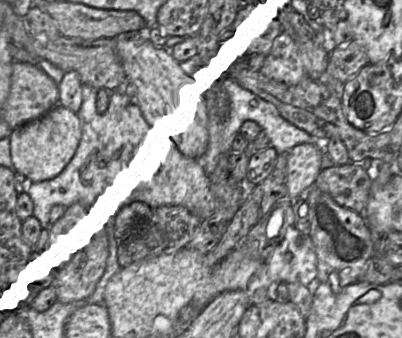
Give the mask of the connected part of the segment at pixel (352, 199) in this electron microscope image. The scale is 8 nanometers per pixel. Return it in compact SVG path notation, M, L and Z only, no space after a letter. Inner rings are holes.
M355 162L323 168L314 182L336 202L357 211L365 211L371 183L367 170Z

